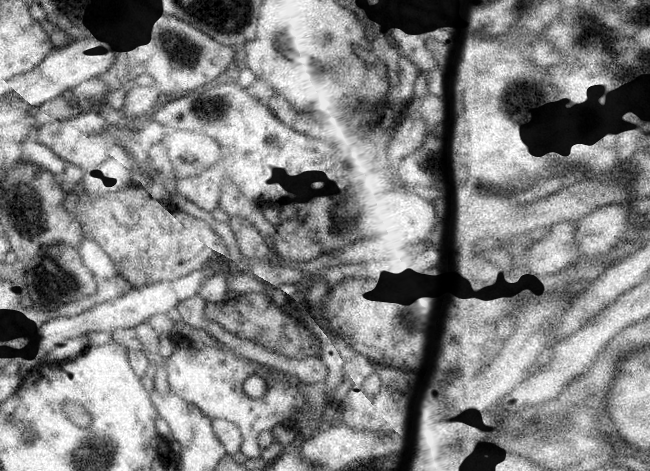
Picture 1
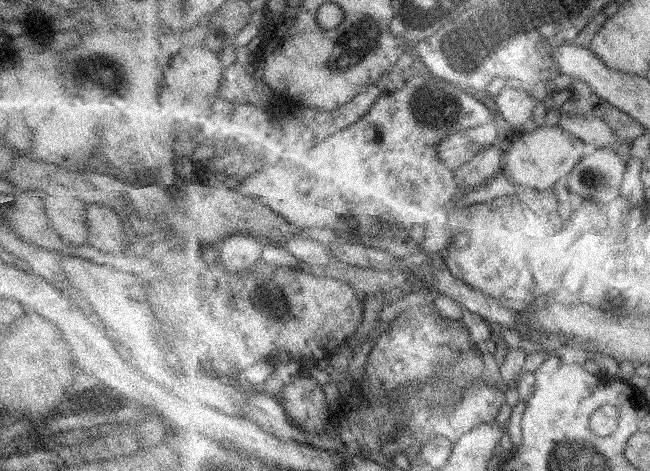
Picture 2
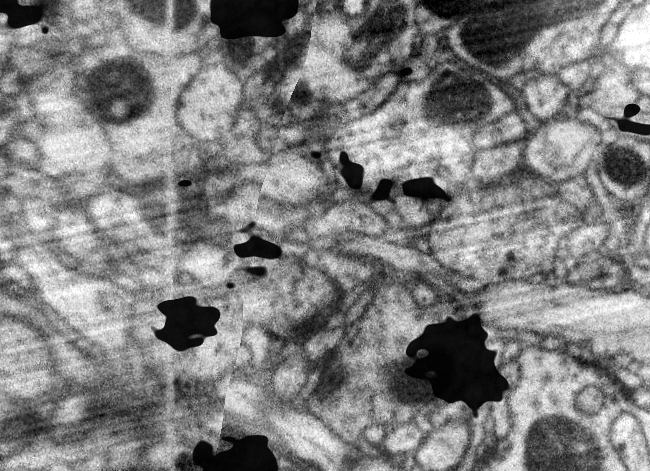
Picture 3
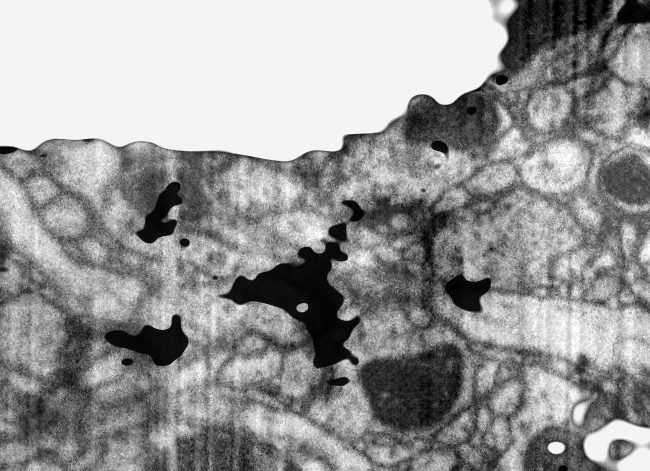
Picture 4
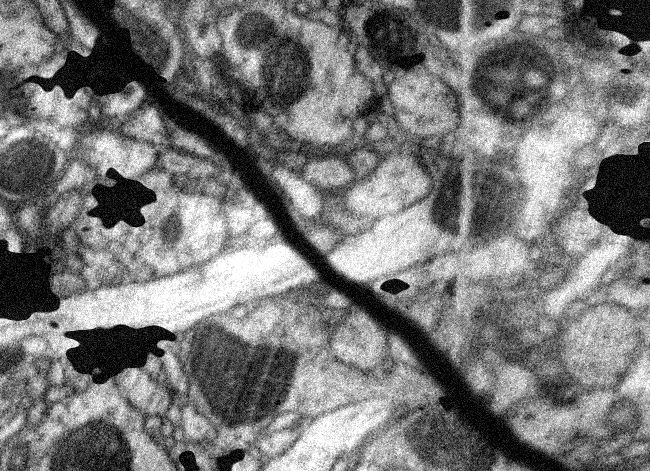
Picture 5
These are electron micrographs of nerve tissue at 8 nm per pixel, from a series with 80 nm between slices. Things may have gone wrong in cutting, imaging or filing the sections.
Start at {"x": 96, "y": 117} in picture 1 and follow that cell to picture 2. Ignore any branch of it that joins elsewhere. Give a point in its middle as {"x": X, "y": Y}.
{"x": 595, "y": 131}

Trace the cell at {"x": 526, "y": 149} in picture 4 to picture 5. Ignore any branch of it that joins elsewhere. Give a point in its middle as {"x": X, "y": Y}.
{"x": 146, "y": 126}

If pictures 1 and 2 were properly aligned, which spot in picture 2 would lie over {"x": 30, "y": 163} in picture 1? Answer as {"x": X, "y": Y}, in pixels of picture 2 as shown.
{"x": 593, "y": 177}

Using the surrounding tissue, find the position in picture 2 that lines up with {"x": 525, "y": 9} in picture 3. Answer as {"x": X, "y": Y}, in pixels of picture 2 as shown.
{"x": 503, "y": 21}

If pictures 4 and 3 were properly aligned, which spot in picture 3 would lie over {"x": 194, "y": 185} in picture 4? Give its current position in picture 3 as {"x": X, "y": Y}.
{"x": 192, "y": 199}

